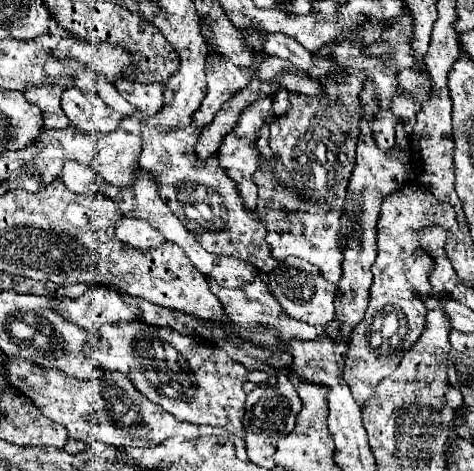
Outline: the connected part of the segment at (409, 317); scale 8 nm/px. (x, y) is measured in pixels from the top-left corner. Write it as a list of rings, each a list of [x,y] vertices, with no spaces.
[[[414,181],[404,183],[398,193],[390,193],[382,203],[370,303],[364,321],[360,321],[352,333],[344,365],[344,379],[350,385],[356,403],[364,403],[364,399],[374,393],[378,381],[396,371],[402,355],[424,331],[428,311],[422,303],[422,295],[430,295],[430,281],[426,279],[426,275],[430,275],[430,259],[418,251],[418,231],[430,227],[430,223],[442,223],[446,231],[454,231],[456,211],[448,203],[438,203],[430,191]]]

